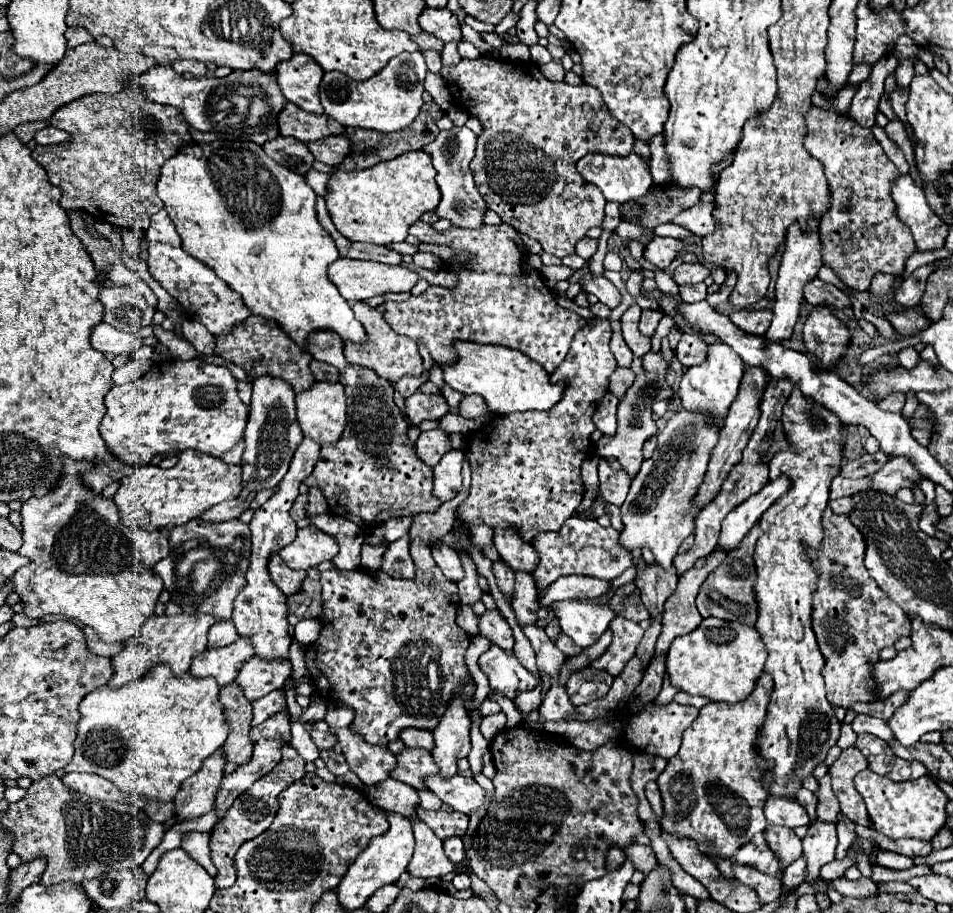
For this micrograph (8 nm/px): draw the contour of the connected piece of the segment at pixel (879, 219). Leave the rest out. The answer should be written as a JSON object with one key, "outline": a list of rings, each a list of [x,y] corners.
{"outline":[[[813,106],[811,110],[807,110],[807,130],[809,132],[807,132],[805,148],[811,156],[815,156],[823,164],[825,176],[829,180],[829,190],[831,190],[831,208],[827,216],[823,216],[821,220],[821,242],[823,242],[825,266],[833,268],[837,276],[845,282],[845,286],[851,290],[869,290],[871,280],[877,272],[901,276],[905,270],[905,260],[911,254],[915,254],[917,248],[915,248],[911,230],[899,220],[895,212],[895,202],[891,198],[891,184],[899,176],[899,170],[885,156],[873,132],[869,128],[859,126],[855,120],[847,116]]]}

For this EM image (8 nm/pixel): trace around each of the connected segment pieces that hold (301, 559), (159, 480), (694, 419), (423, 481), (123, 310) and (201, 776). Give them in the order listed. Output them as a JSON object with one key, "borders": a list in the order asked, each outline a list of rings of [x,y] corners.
{"borders":[[[[315,528],[297,530],[297,538],[285,546],[279,556],[293,570],[309,570],[325,560],[333,560],[339,552],[339,542]]],[[[183,450],[179,452],[179,462],[169,470],[141,466],[131,476],[125,476],[121,480],[121,488],[113,496],[113,502],[119,508],[119,520],[123,526],[153,532],[161,528],[175,528],[199,518],[207,508],[223,500],[237,498],[241,490],[243,480],[239,476],[239,466],[229,466],[203,452]]],[[[679,408],[667,420],[665,428],[657,434],[657,448],[653,456],[641,464],[641,470],[633,478],[627,500],[621,506],[625,530],[621,532],[619,542],[627,550],[649,546],[657,564],[671,568],[677,548],[689,534],[695,532],[699,508],[693,506],[693,496],[697,496],[717,440],[719,430],[707,428],[707,420],[703,420],[703,416],[685,412],[685,408]]],[[[335,338],[335,344],[325,350],[313,342],[307,342],[307,352],[315,360],[323,360],[323,362],[339,368],[339,382],[345,384],[345,394],[347,394],[347,426],[345,426],[339,442],[321,446],[319,462],[315,464],[311,476],[307,476],[305,484],[321,488],[331,512],[355,522],[363,534],[369,534],[371,528],[381,526],[387,518],[415,516],[421,511],[435,512],[442,503],[431,496],[433,468],[419,460],[419,456],[415,452],[415,444],[407,438],[409,422],[403,418],[403,414],[399,412],[399,408],[393,402],[393,384],[383,380],[379,374],[371,372],[371,368],[349,364],[343,356],[343,344],[339,338]]],[[[131,286],[101,288],[99,300],[105,308],[103,320],[123,332],[135,334],[139,328],[149,326],[155,314],[145,298]]],[[[219,748],[219,752],[213,752],[203,762],[203,768],[199,768],[195,776],[189,776],[183,782],[179,796],[175,796],[177,820],[195,818],[213,810],[213,800],[219,790],[225,764],[227,760],[223,760],[223,748]]]]}

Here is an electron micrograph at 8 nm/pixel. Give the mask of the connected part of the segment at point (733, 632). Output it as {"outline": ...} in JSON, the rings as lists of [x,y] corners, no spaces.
{"outline":[[[705,618],[699,628],[673,640],[667,652],[667,672],[671,684],[691,696],[697,694],[715,702],[735,704],[753,692],[755,682],[763,674],[765,658],[767,648],[753,626]]]}

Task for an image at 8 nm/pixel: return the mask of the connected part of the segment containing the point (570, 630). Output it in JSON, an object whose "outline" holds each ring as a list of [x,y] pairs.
{"outline":[[[565,600],[549,604],[563,634],[567,634],[577,646],[591,646],[615,618],[615,612],[607,604],[597,604],[591,600]]]}

